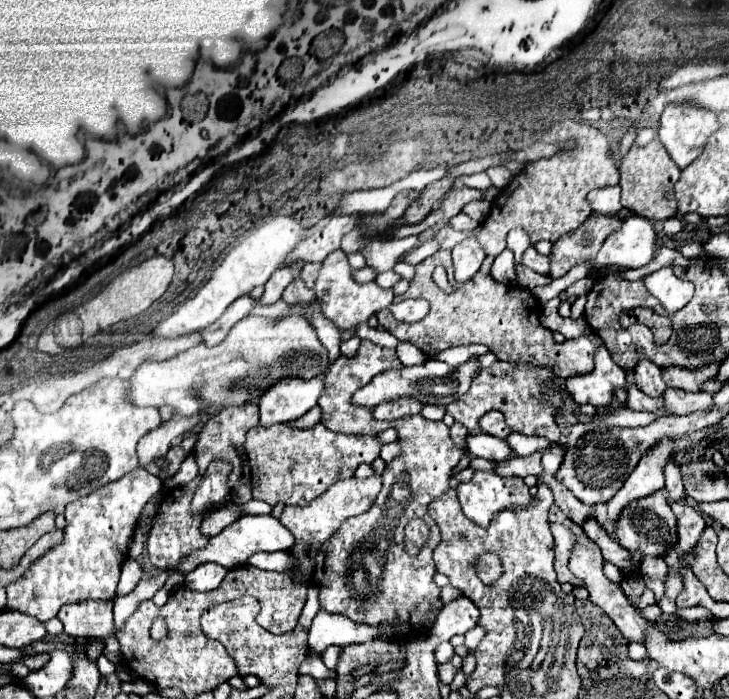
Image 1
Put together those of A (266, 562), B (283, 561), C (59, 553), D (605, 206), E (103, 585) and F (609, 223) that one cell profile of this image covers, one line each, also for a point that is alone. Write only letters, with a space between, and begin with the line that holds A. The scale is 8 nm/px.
A B
C E
D
F

